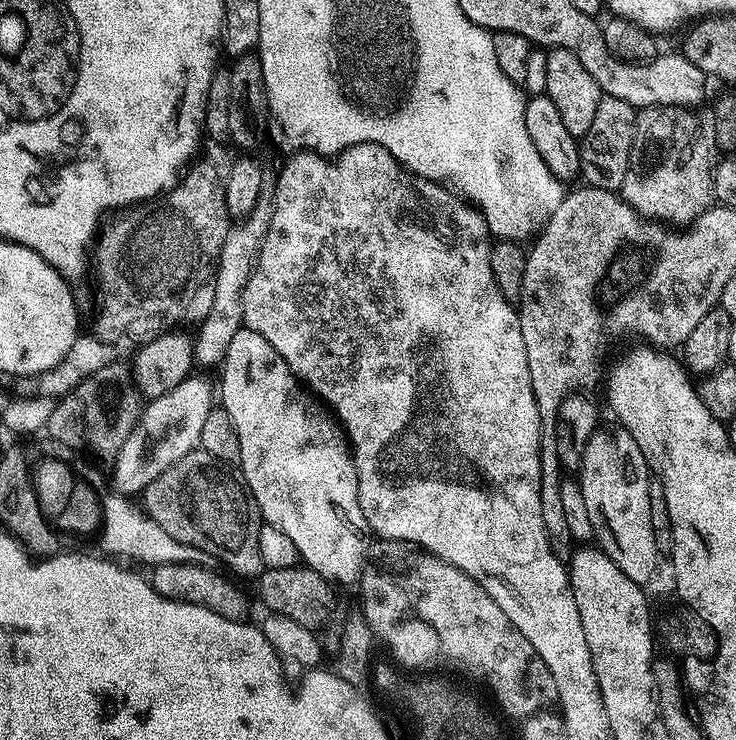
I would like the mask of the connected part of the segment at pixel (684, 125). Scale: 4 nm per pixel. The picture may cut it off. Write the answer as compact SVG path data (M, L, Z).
M655 104L636 114L630 170L622 189L624 201L641 215L662 222L691 222L714 204L712 177L718 163L715 126L688 106Z

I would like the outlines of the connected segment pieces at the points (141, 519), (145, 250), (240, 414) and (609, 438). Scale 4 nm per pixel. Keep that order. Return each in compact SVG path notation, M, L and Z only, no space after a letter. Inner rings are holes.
M109 490L103 493L103 525L99 529L100 544L112 558L123 558L125 561L137 560L140 564L155 566L158 564L193 564L202 568L212 568L214 561L210 554L190 546L186 542L178 542L178 538L170 538L154 518L150 518L139 503L129 497ZM136 503L136 504L132 504ZM120 556L125 556L120 557Z
M208 140L205 145L199 155L191 161L187 171L172 185L165 204L146 209L144 216L135 216L132 213L135 211L132 210L121 211L113 215L116 217L105 228L103 225L99 229L100 241L96 244L94 336L101 345L149 344L163 332L175 329L179 325L176 323L179 322L180 315L182 318L187 313L188 303L198 288L207 285L213 279L230 227L230 217L226 210L226 182L230 178L234 160L233 157L228 157L229 149L221 141Z
M242 326L238 330L238 334L234 334L234 338L230 338L230 346L226 350L222 361L223 368L223 381L218 384L218 400L225 412L230 414L230 422L233 423L234 430L238 434L238 441L241 442L241 458L238 468L242 473L244 483L248 486L248 491L258 502L263 523L278 526L278 530L282 530L282 534L289 536L290 542L294 542L294 546L298 546L301 561L307 567L313 568L318 574L322 574L322 578L326 578L336 586L339 586L339 584L355 585L363 573L366 561L369 559L370 545L373 543L374 536L362 514L362 506L358 502L356 461L352 458L350 441L340 421L301 381L297 380L295 374L290 370L290 366L286 366L282 354L278 354L278 350L274 350L274 346L270 346L270 342L266 342L266 338L262 338L262 334L254 334L254 330Z
M598 430L592 435L584 455L579 485L582 498L586 498L586 511L590 513L590 522L594 522L599 547L615 562L618 570L626 574L626 578L644 586L656 572L656 556L658 557L658 549L654 542L654 526L650 526L650 469L648 459L642 454L638 442L634 442L632 435L623 430L615 431Z

